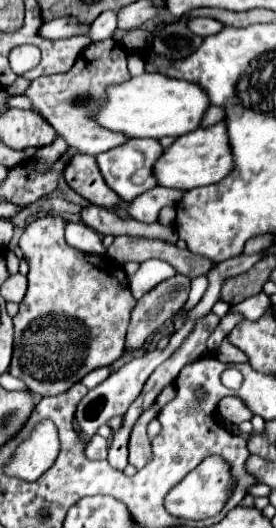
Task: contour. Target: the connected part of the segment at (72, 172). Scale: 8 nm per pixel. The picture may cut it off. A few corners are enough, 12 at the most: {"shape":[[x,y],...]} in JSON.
{"shape":[[76,153],[64,177],[92,205],[122,199],[104,183],[90,155]]}

